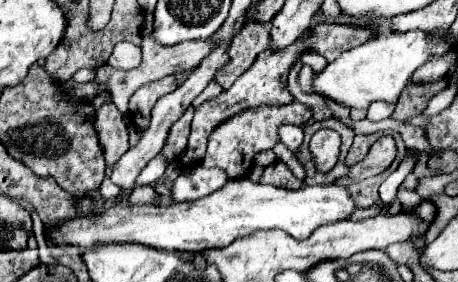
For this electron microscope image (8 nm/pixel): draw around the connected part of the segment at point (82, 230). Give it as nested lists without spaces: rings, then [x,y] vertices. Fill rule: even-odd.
[[[230,180],[224,188],[194,202],[178,202],[172,206],[126,206],[116,204],[98,216],[96,222],[74,218],[60,228],[48,230],[56,244],[76,244],[88,248],[92,244],[136,242],[168,252],[188,250],[200,252],[206,248],[224,248],[236,238],[250,236],[258,230],[280,228],[296,240],[306,240],[318,226],[340,222],[354,212],[354,200],[348,186],[340,182],[302,186],[300,190],[286,190],[280,186],[266,186],[244,180]]]

